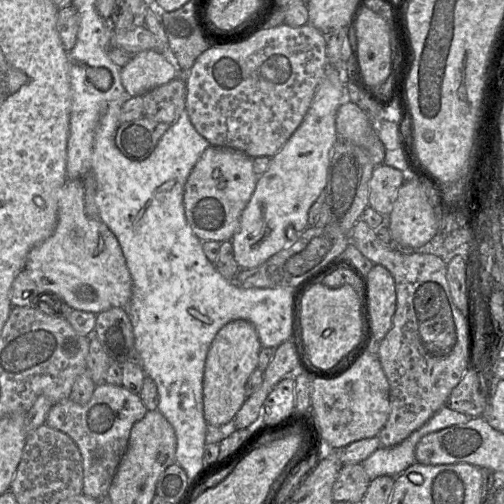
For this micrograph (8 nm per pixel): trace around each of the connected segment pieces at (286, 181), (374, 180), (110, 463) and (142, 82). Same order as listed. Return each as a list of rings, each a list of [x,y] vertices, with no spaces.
[[[326,60],[325,76],[316,88],[308,112],[285,145],[271,158],[266,172],[258,177],[252,197],[242,212],[240,226],[231,239],[240,269],[260,266],[290,242],[296,242],[309,227],[309,209],[326,187],[332,150],[338,141],[337,111],[347,101],[348,90],[340,81],[340,73]]]
[[[384,163],[376,166],[369,182],[369,206],[382,216],[389,216],[396,193],[407,175]]]
[[[102,383],[96,385],[88,403],[81,405],[70,398],[53,404],[45,423],[51,428],[67,434],[77,445],[83,466],[82,494],[100,499],[108,494],[115,472],[122,459],[130,437],[132,426],[147,413],[138,394],[133,394],[122,385]]]
[[[145,50],[135,54],[121,69],[122,84],[130,96],[143,96],[176,77],[176,67],[156,50]]]

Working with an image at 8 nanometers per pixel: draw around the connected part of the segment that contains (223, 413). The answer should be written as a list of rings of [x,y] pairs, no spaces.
[[[246,320],[231,321],[215,336],[206,358],[203,377],[204,418],[208,426],[227,428],[246,400],[246,383],[257,368],[262,349],[257,331]]]

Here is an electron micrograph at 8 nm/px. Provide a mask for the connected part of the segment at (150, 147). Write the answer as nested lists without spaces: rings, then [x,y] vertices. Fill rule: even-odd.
[[[142,117],[119,125],[115,144],[132,160],[144,160],[156,147],[160,138],[171,124],[156,122]]]

